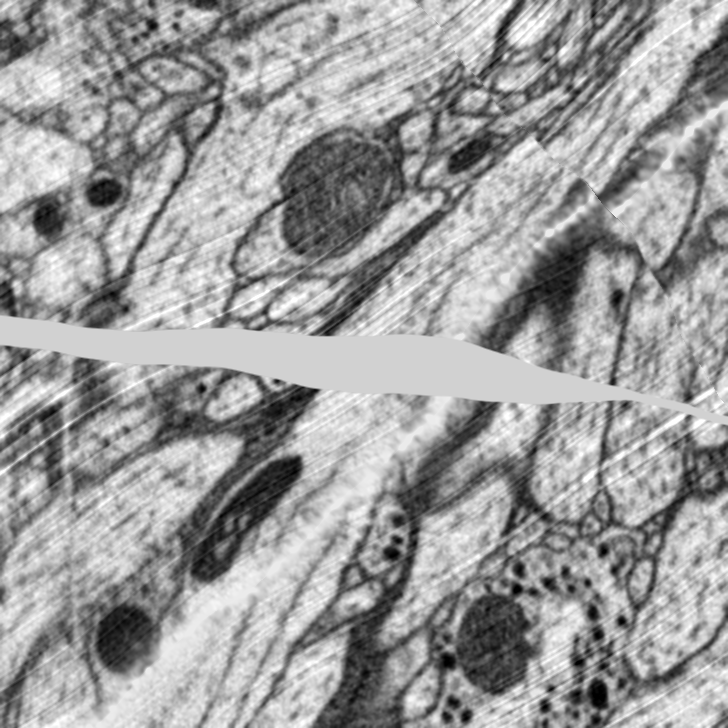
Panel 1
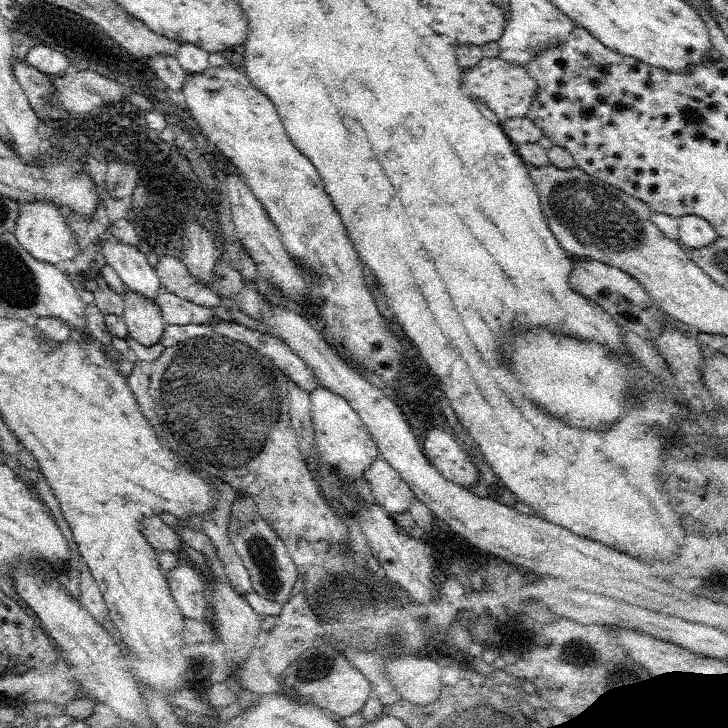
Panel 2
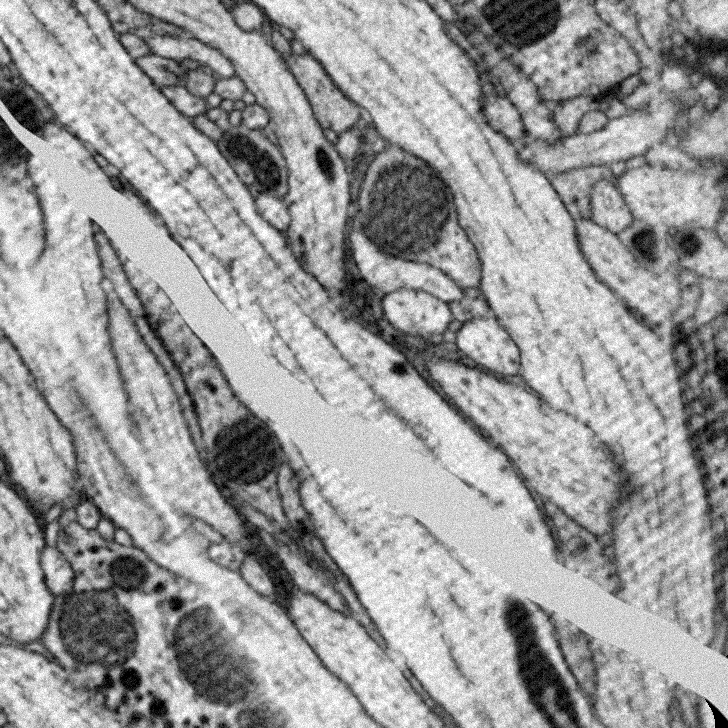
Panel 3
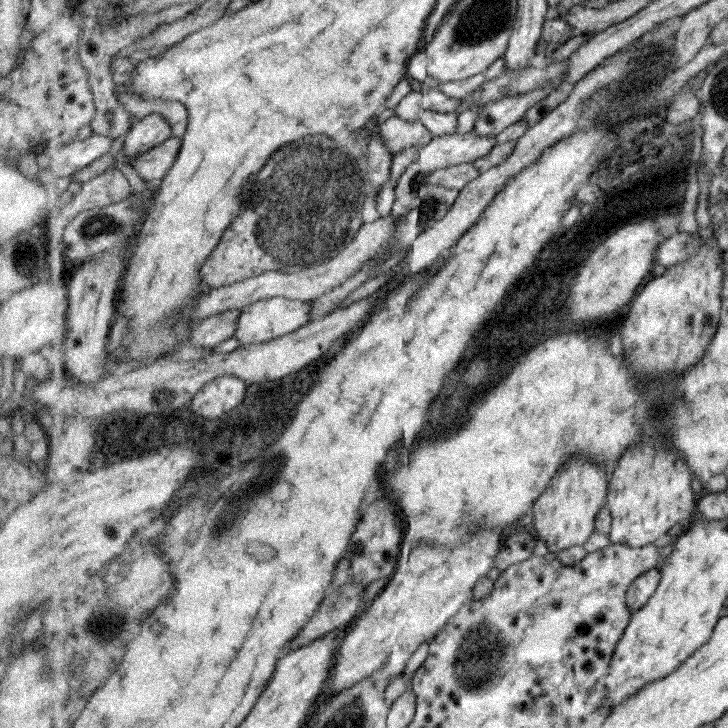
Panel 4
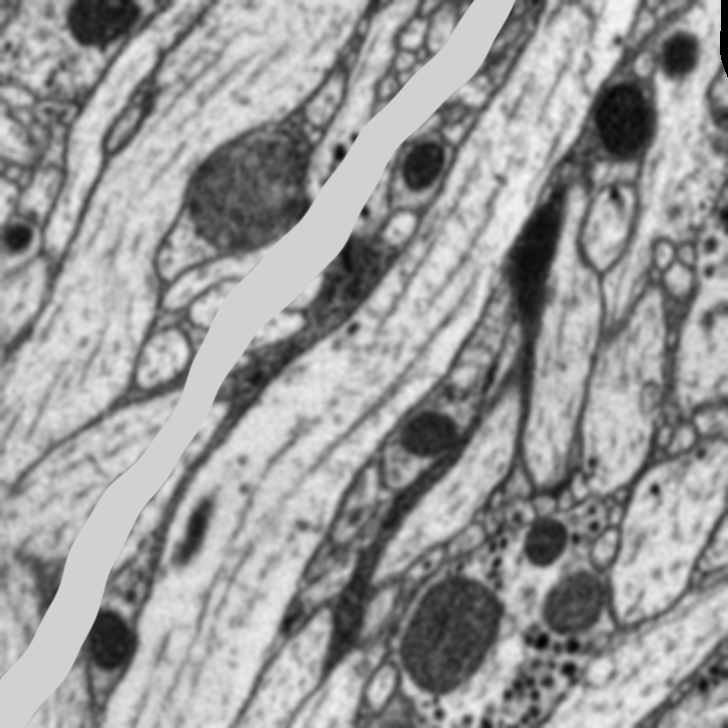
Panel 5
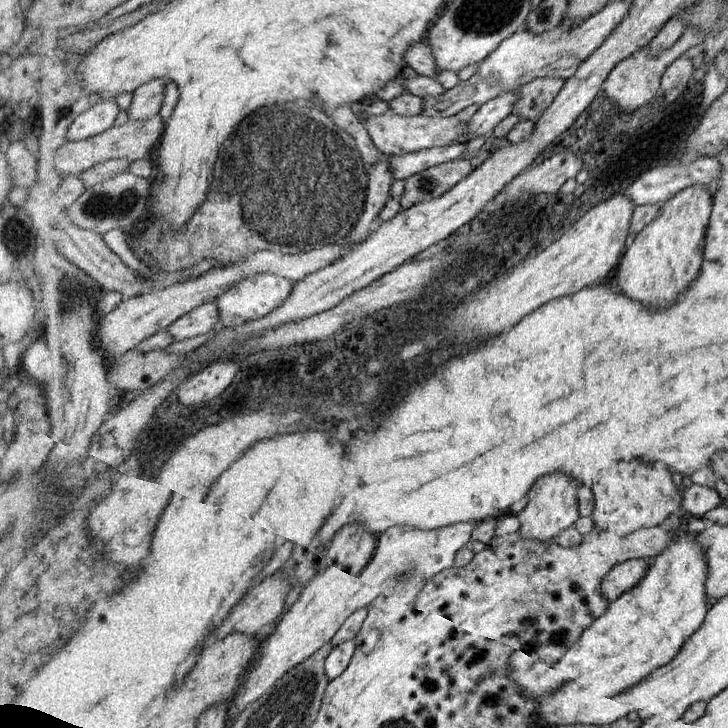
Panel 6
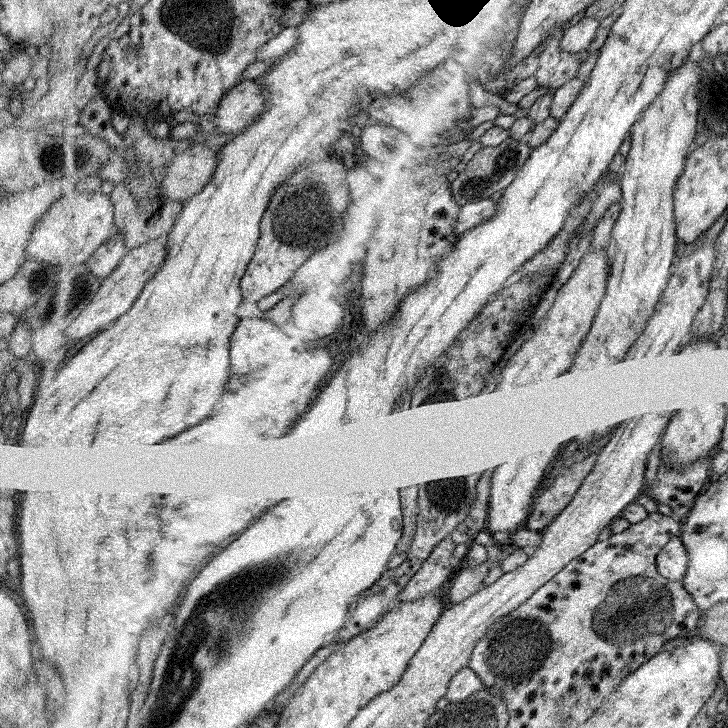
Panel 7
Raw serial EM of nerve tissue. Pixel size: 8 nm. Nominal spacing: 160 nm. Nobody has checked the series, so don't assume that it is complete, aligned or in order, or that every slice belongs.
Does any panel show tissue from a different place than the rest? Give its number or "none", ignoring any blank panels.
none

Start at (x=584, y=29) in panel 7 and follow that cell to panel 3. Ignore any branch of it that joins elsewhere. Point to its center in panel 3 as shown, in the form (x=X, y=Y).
(x=179, y=49)

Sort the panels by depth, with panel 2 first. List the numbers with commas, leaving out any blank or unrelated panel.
2, 6, 4, 1, 5, 3, 7

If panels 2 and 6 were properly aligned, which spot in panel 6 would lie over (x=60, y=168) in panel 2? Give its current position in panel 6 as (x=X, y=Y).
(x=562, y=80)

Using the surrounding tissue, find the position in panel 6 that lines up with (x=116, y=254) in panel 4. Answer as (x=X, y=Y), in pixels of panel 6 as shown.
(x=109, y=238)

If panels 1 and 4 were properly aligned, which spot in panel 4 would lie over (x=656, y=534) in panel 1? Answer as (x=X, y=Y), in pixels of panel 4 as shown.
(x=661, y=543)

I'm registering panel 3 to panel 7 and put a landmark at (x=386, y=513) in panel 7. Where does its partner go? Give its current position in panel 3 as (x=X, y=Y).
(x=320, y=484)

